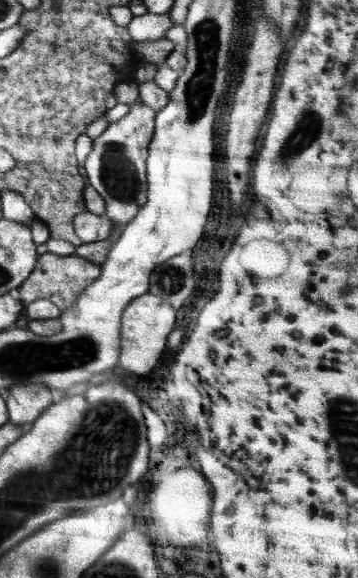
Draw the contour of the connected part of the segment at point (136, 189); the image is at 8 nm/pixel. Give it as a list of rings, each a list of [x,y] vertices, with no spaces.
[[[131,105],[127,115],[111,123],[93,141],[85,165],[89,186],[95,188],[105,201],[106,214],[115,225],[124,227],[146,202],[148,181],[146,180],[146,160],[148,148],[154,135],[156,111],[148,105]]]

